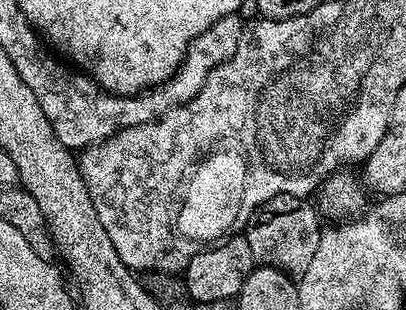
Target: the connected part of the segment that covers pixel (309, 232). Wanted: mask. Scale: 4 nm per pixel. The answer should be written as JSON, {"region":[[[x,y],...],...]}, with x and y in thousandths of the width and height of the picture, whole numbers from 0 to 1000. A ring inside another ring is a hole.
{"region":[[[690,626],[631,677],[603,729],[599,761],[608,774],[608,800],[618,800],[626,848],[687,865],[714,890],[736,890],[766,855],[786,800],[793,739],[796,706],[768,648]]]}

